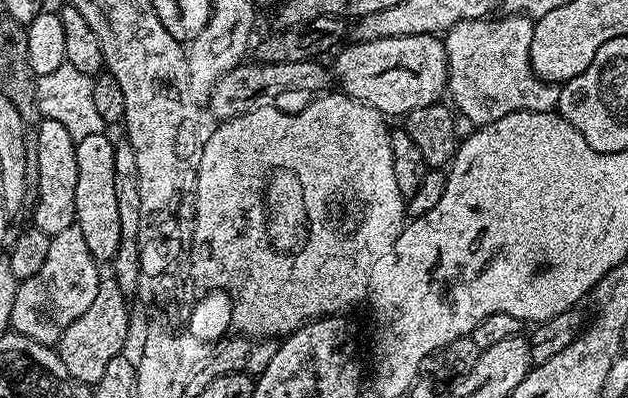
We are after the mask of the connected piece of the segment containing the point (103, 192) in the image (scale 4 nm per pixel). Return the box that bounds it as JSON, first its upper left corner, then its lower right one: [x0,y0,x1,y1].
[75,134,121,261]

